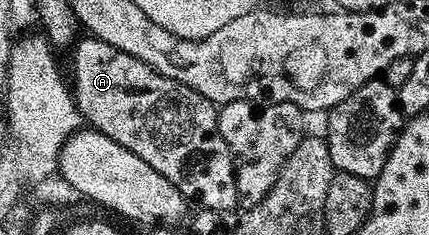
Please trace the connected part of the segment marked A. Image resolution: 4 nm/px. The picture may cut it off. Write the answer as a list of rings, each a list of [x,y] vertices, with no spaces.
[[[81,37],[72,44],[71,52],[72,51],[73,79],[71,75],[71,90],[73,92],[73,99],[77,103],[77,108],[79,109],[82,120],[84,120],[92,130],[111,137],[111,141],[123,145],[123,149],[131,149],[131,153],[135,153],[135,157],[143,157],[143,161],[147,161],[147,165],[151,165],[151,169],[155,169],[155,173],[167,177],[167,181],[171,181],[171,185],[175,185],[175,189],[179,189],[186,200],[193,202],[194,199],[195,202],[201,203],[197,205],[200,205],[202,208],[218,213],[226,213],[225,211],[231,210],[233,206],[238,206],[237,174],[235,172],[233,155],[229,152],[227,141],[223,141],[223,137],[217,131],[218,108],[210,99],[203,97],[195,89],[191,89],[171,77],[163,77],[163,73],[159,73],[155,69],[151,69],[151,65],[139,61],[139,57],[131,57],[131,53],[123,53],[123,49],[115,49],[115,45],[107,45],[107,41],[99,41],[92,37]]]

